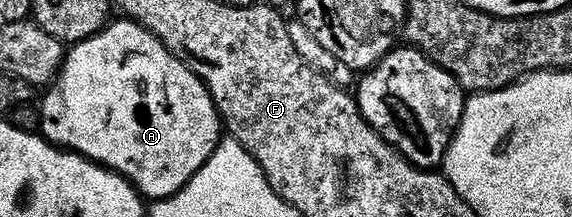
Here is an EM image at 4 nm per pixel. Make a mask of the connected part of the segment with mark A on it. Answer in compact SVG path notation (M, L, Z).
M126 16L117 18L108 21L107 25L98 30L96 34L74 43L64 53L63 65L59 67L59 72L50 85L42 91L42 94L44 93L43 99L37 102L39 112L38 133L46 138L52 146L70 150L72 154L80 154L83 158L89 158L93 162L98 162L100 166L106 166L107 169L114 170L115 173L127 179L144 199L167 198L170 194L177 193L199 171L201 164L205 164L205 160L209 160L209 156L219 147L221 119L218 112L215 111L215 101L211 99L211 93L207 91L207 85L180 58L170 54L165 48L165 44L161 44L161 40L157 40L157 36L153 36L153 32L149 32L146 26L139 22L133 22Z

